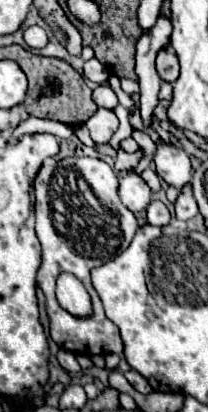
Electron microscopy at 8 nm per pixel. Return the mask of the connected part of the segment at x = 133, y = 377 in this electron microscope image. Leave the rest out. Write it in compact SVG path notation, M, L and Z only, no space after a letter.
M128 370L128 372L124 372L124 376L126 376L126 380L128 380L138 392L142 392L142 394L150 394L150 392L152 392L150 384L146 382L146 378L144 378L142 374L138 374L138 372L134 372L134 370Z

